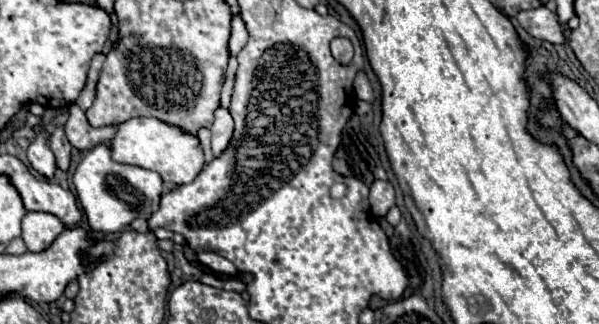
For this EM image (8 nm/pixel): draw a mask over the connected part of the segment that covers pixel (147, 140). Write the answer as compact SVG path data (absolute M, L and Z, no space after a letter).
M136 117L118 125L118 135L110 145L112 145L114 161L152 169L160 173L164 181L170 181L176 185L192 183L194 175L198 175L198 171L204 165L204 151L198 135L188 133L178 125L170 125L156 117Z

